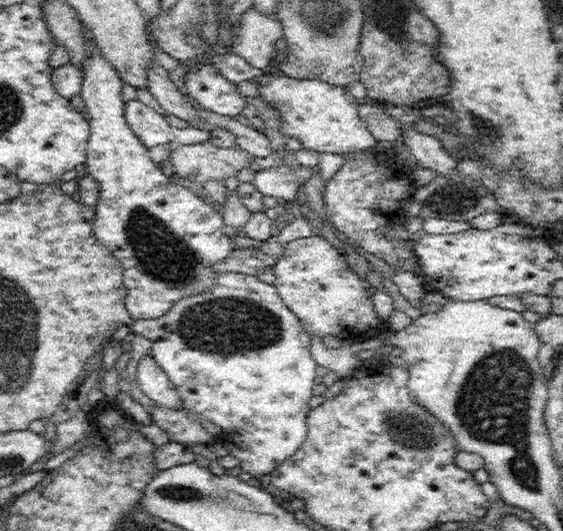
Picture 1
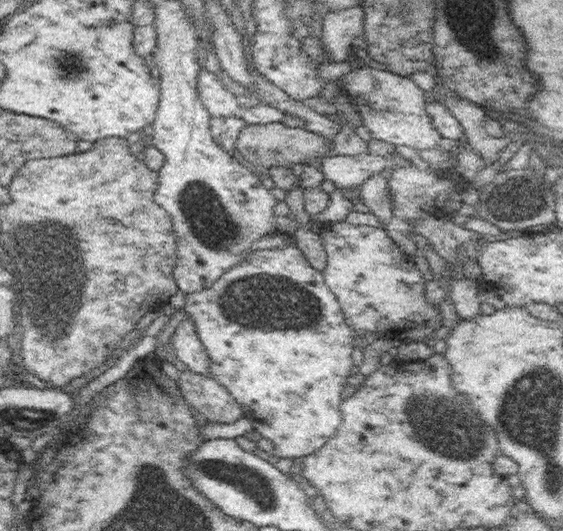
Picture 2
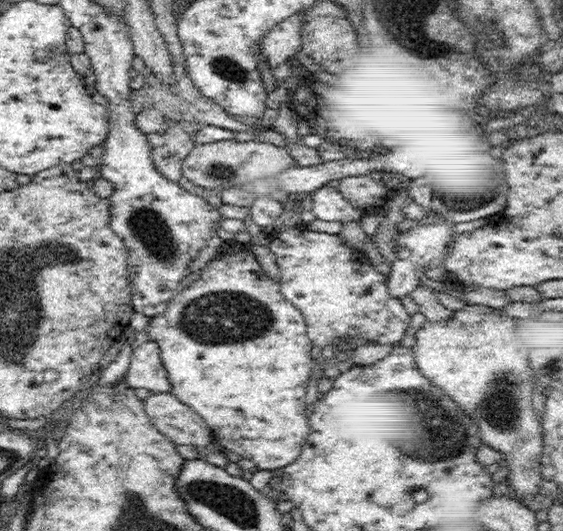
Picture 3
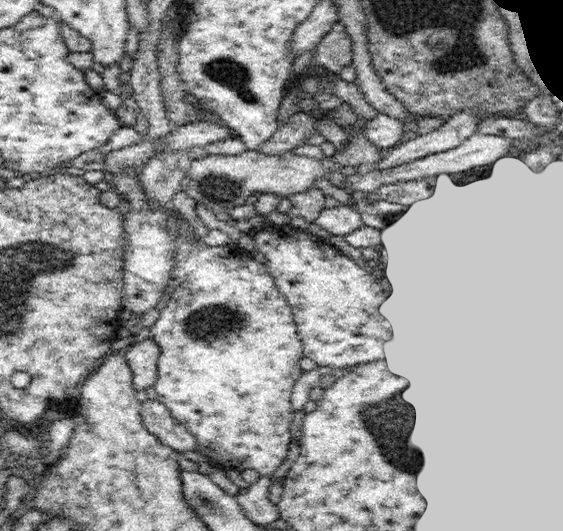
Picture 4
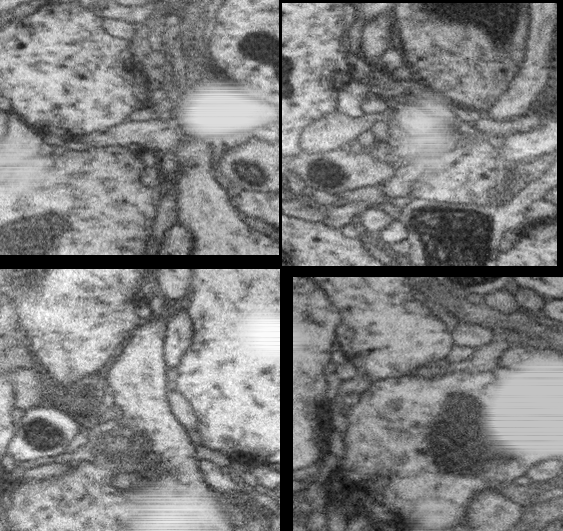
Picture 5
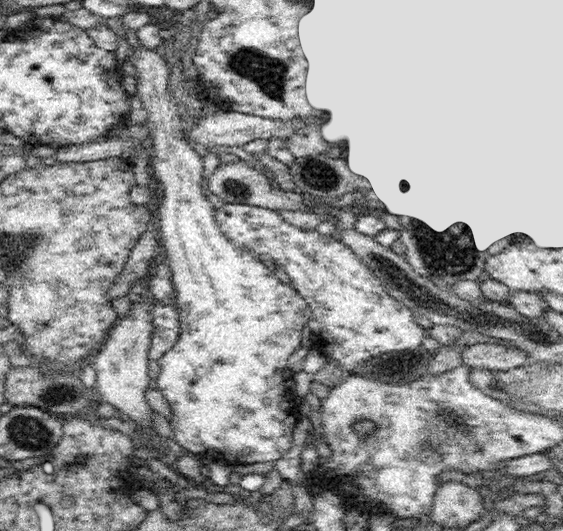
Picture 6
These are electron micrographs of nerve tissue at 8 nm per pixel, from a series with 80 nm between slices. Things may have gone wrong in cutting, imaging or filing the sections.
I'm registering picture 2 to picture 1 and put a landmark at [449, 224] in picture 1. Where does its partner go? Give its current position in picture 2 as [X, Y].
[503, 229]

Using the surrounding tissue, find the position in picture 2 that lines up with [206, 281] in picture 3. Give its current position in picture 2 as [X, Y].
[251, 262]

